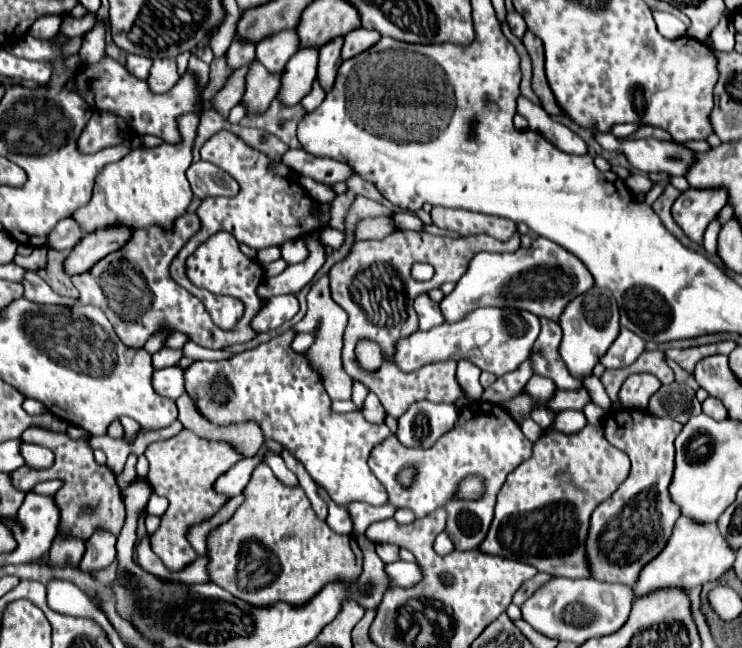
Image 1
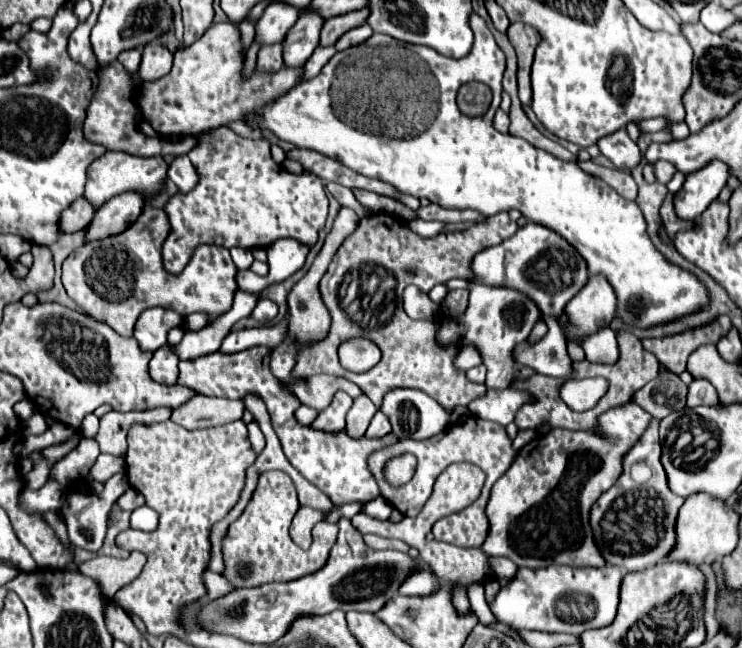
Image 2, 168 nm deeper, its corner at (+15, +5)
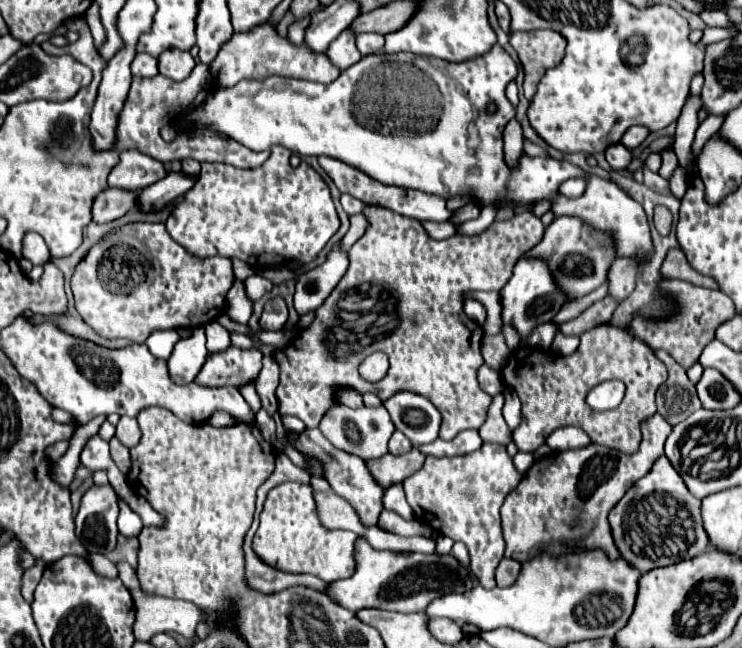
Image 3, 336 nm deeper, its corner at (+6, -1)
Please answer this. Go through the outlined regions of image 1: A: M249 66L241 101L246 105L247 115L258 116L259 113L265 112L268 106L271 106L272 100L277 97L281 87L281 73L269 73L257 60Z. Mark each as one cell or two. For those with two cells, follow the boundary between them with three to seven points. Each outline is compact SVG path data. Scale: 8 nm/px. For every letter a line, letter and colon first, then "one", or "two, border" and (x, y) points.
A: one

